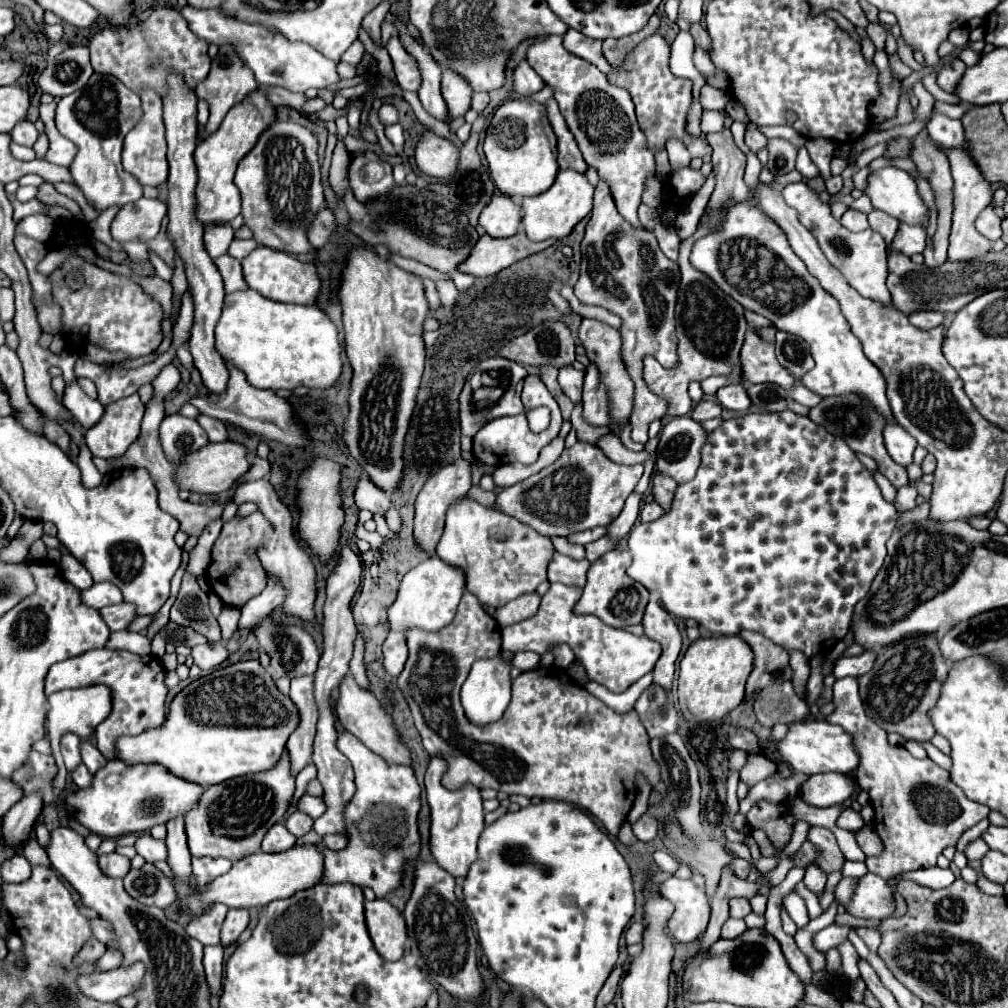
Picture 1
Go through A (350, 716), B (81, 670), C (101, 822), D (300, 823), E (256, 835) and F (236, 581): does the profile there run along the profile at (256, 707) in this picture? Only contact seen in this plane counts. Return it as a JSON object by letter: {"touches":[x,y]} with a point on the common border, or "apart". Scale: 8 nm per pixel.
{"A":"apart","B":{"touches":[137,733]},"C":{"touches":[163,766]},"D":"apart","E":{"touches":[247,773]},"F":"apart"}

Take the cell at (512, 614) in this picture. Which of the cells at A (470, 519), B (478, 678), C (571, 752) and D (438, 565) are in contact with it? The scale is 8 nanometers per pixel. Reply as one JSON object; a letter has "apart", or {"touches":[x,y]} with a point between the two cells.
{"A":{"touches":[514,599]},"B":"apart","C":{"touches":[496,621]},"D":"apart"}

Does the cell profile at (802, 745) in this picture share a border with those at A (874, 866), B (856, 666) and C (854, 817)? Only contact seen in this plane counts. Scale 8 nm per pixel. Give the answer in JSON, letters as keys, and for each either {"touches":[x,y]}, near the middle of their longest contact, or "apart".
{"A":{"touches":[851,740]},"B":"apart","C":"apart"}

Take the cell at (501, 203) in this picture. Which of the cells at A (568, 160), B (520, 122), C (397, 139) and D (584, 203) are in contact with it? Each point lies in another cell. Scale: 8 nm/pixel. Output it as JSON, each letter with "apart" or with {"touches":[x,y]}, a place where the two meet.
{"A":"apart","B":{"touches":[506,194]},"C":"apart","D":{"touches":[521,214]}}

